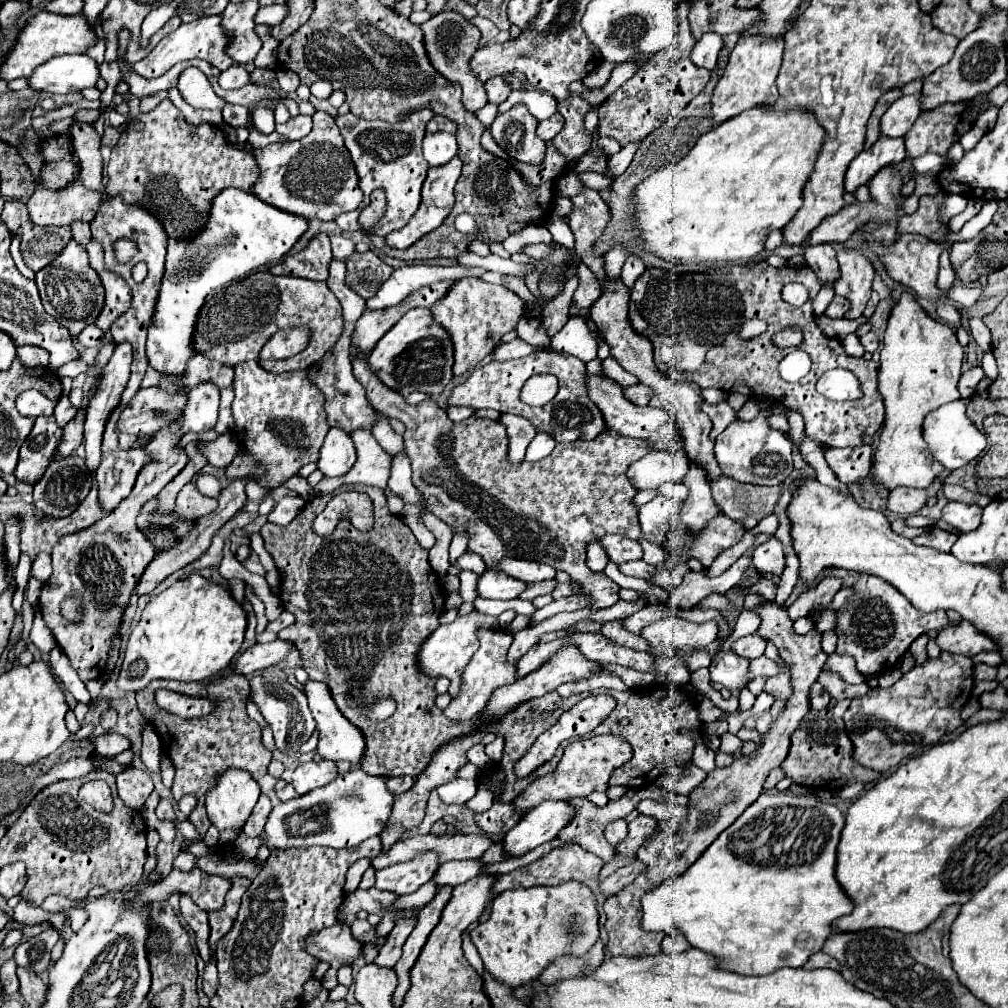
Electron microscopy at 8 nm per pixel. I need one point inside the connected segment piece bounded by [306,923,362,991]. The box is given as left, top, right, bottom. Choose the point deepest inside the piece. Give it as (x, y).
(335, 945)

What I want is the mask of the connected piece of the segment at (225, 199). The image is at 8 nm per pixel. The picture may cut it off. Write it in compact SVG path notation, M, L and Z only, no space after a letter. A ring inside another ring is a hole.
M226 189L216 195L210 207L210 219L194 239L168 239L166 275L162 277L158 307L154 307L146 339L148 365L162 375L158 387L170 393L184 387L178 379L184 377L188 361L196 355L192 347L194 321L206 297L238 277L280 261L304 231L304 217L274 209L248 191Z

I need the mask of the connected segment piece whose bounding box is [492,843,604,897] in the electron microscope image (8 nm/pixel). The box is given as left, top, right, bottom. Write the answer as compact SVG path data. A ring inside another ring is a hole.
M568 843L566 847L558 847L558 849L552 849L550 853L546 853L544 857L540 857L538 861L526 865L526 867L520 867L520 869L514 869L506 875L500 875L496 877L492 889L494 889L494 897L500 895L502 891L506 889L518 889L518 887L534 887L534 885L560 885L564 881L586 881L586 879L594 879L598 877L600 869L602 869L602 859L598 859L594 853L590 851L584 851L580 845L576 843Z

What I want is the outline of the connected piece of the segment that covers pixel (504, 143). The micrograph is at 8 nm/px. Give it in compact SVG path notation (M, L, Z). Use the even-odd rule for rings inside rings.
M524 103L498 115L490 127L494 141L518 161L538 165L544 159L546 143L536 135L538 119L530 115Z

